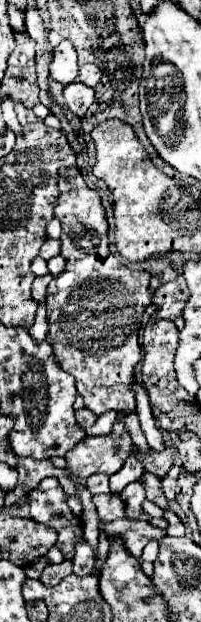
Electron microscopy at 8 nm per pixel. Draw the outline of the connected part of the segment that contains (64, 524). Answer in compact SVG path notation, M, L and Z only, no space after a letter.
M46 477L38 485L38 489L28 493L26 497L30 503L32 519L58 531L58 543L56 545L64 551L66 559L70 559L72 547L74 547L76 539L82 535L84 525L66 505L66 493L60 487L58 479Z

